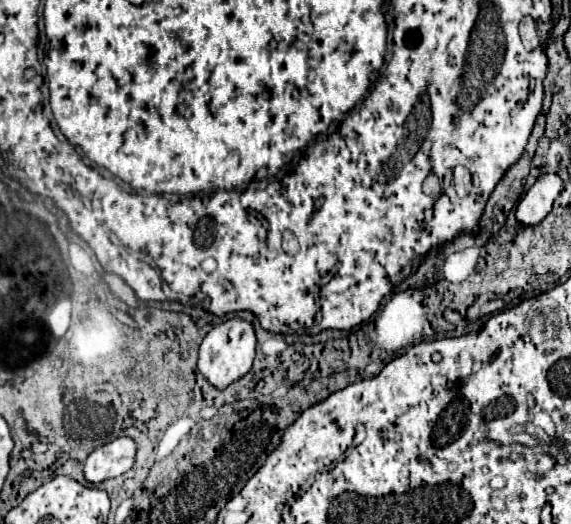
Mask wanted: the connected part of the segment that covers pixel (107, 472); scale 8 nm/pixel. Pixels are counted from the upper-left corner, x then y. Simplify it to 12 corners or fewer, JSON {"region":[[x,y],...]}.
{"region":[[129,436],[97,448],[85,460],[87,482],[121,476],[135,464]]}

